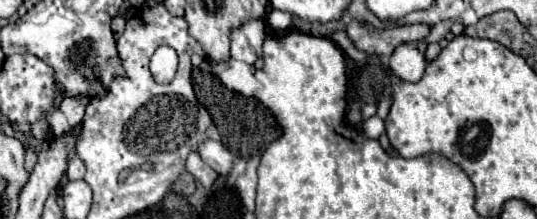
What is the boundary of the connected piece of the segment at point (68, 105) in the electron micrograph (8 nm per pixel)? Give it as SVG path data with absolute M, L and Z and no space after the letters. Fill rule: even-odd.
M67 95L67 97L61 99L59 109L65 113L71 129L75 129L79 125L79 121L83 119L87 103L89 103L89 95L73 95L73 97Z

